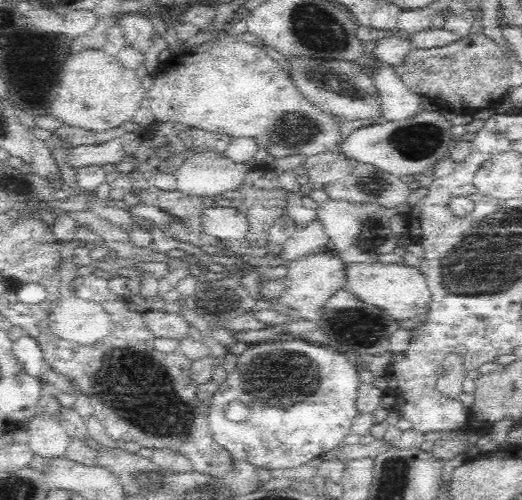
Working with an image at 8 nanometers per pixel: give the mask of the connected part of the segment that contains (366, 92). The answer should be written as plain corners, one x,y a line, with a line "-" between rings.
293,58
287,60
292,65
289,71
297,88
313,101
319,104
325,112
337,117
339,121
368,119
374,122
381,115
380,92
371,75
363,72
359,62
326,61
323,59

